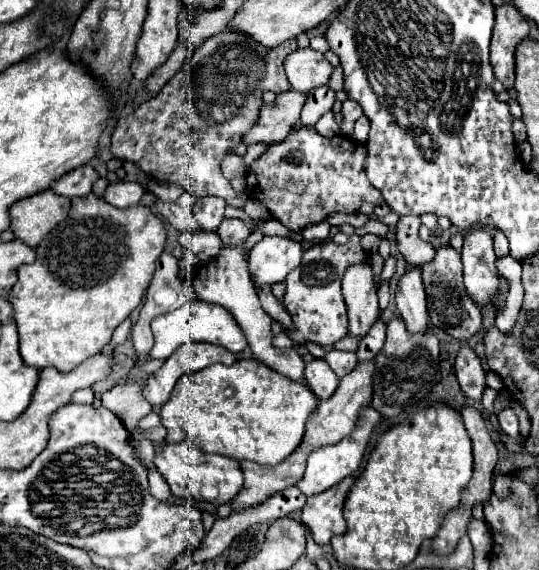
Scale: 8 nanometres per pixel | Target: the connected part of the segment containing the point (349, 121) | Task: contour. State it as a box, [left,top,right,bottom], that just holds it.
[340,100,362,136]

